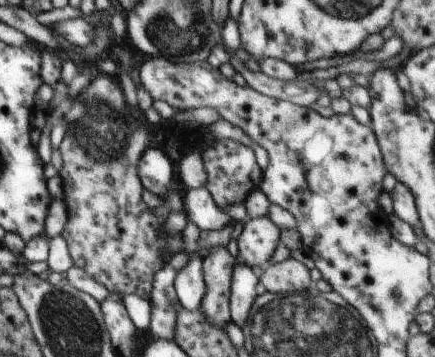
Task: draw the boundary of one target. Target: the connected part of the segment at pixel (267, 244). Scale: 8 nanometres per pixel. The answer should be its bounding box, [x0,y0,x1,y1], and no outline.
[237,216,282,268]

